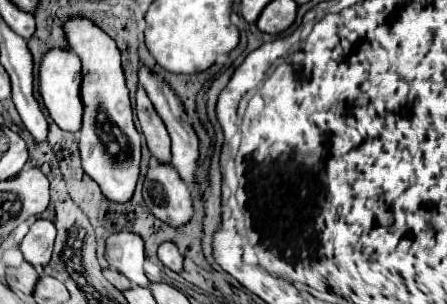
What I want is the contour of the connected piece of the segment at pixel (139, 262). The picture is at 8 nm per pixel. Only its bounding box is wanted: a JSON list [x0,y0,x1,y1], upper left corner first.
[105,231,149,287]

